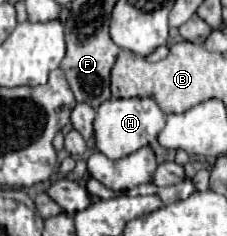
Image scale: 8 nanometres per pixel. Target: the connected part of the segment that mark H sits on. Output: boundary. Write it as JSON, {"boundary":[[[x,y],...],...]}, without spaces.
{"boundary":[[[131,97],[131,99],[109,99],[95,115],[95,143],[97,149],[109,159],[123,159],[141,147],[151,145],[161,129],[165,127],[165,113],[151,97]]]}

